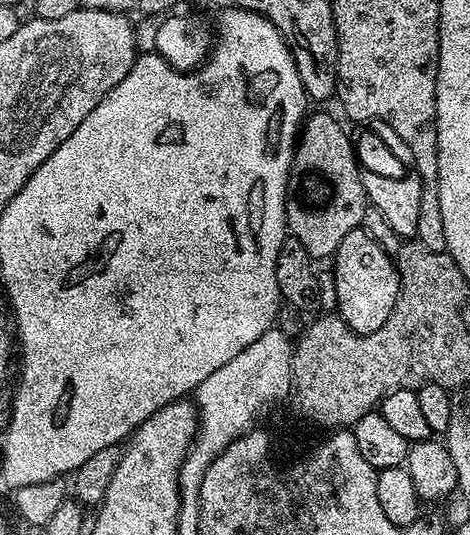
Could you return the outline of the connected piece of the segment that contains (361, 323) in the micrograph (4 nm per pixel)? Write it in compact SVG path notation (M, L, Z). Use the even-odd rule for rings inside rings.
M358 227L339 243L331 258L333 293L337 296L336 312L352 333L374 333L387 323L395 303L401 298L401 275L394 258L371 235Z

